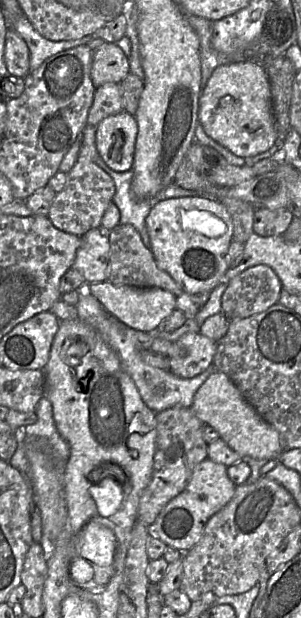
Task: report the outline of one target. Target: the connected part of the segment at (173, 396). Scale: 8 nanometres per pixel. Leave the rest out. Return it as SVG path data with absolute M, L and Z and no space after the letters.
M82 290L79 300L76 304L78 319L95 328L102 339L117 354L122 369L133 380L143 402L155 413L164 411L173 407L191 407L193 398L199 387L208 378L213 370L206 369L201 374L192 378L179 378L170 371L164 371L160 368L146 364L141 358L142 349L150 349L153 334L132 329L112 316L102 304L92 296L87 290Z

